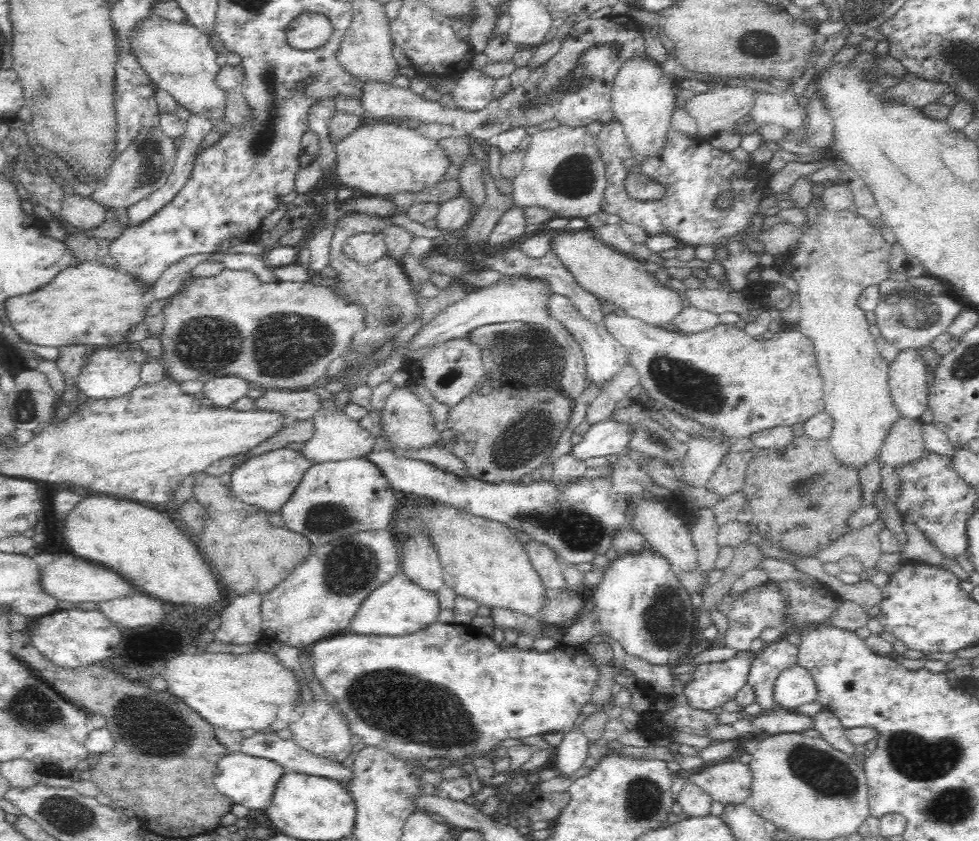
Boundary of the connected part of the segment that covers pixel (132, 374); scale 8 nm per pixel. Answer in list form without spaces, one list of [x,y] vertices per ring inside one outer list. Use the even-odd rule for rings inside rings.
[[[121,347],[99,348],[87,354],[77,387],[88,400],[118,398],[136,388],[140,375],[141,365]]]

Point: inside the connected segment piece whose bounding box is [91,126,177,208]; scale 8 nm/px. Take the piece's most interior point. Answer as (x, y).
(144, 167)

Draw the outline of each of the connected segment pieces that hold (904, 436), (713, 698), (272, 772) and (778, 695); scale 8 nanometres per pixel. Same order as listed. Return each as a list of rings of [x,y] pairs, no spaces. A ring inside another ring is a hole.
[[[900,417],[882,440],[879,460],[896,469],[911,464],[925,452],[922,442],[923,423],[919,419]]]
[[[737,651],[736,656],[724,662],[702,663],[693,673],[693,679],[685,683],[688,704],[698,710],[714,710],[729,700],[748,682],[754,662],[752,651]]]
[[[243,752],[228,753],[217,762],[214,784],[218,792],[235,804],[243,804],[252,810],[262,810],[270,806],[277,784],[284,773],[286,772],[282,766],[273,760],[250,756]]]
[[[796,663],[779,674],[773,688],[773,697],[778,706],[786,709],[817,702],[816,681],[809,670]]]

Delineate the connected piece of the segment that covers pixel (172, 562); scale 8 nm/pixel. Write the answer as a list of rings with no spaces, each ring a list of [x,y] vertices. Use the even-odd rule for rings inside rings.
[[[85,494],[85,499],[79,502],[65,519],[64,532],[67,548],[73,555],[93,564],[100,564],[105,569],[113,570],[120,577],[130,582],[138,593],[160,600],[164,604],[188,604],[198,610],[214,608],[220,602],[220,588],[210,568],[200,556],[198,545],[188,539],[180,530],[180,526],[167,512],[140,505],[134,501],[108,497],[107,495]]]

